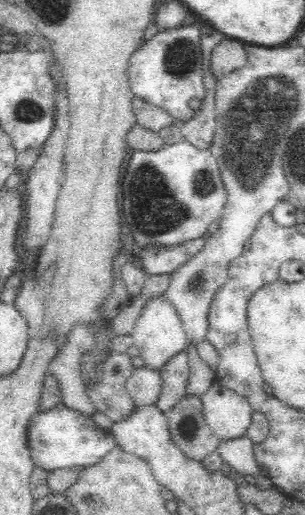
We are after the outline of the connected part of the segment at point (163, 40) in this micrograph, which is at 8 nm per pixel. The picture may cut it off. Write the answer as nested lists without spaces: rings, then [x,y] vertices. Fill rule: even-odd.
[[[199,24],[158,30],[131,55],[127,70],[131,92],[186,123],[195,114],[187,102],[205,96],[203,62]]]

